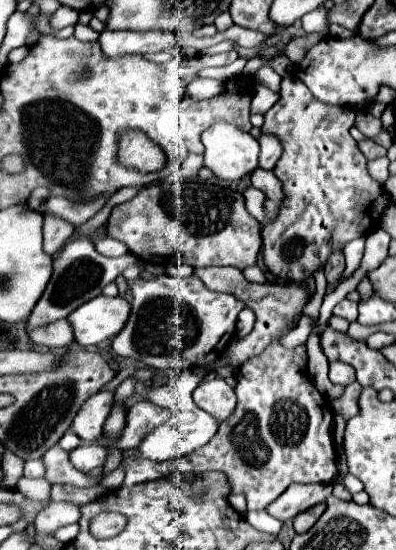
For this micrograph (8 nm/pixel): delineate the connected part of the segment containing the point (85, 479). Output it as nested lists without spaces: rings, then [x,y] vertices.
[[[58,445],[52,447],[50,451],[46,451],[42,461],[46,467],[46,479],[50,483],[68,483],[74,487],[92,487],[100,481],[100,477],[90,479],[86,473],[74,469],[70,459],[68,459],[68,451],[60,449]]]

